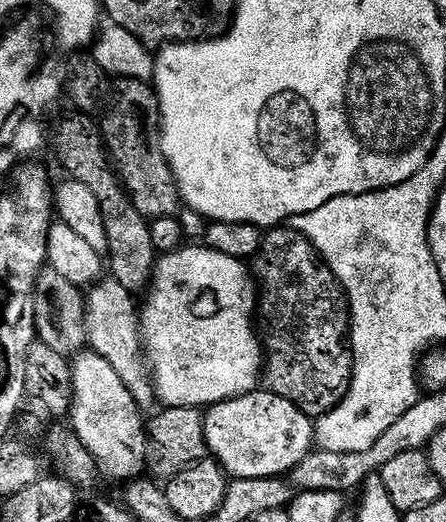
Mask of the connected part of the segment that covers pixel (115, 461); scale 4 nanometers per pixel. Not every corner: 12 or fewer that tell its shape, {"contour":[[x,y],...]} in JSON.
{"contour":[[71,363],[70,430],[111,479],[149,459],[144,412],[113,366]]}

